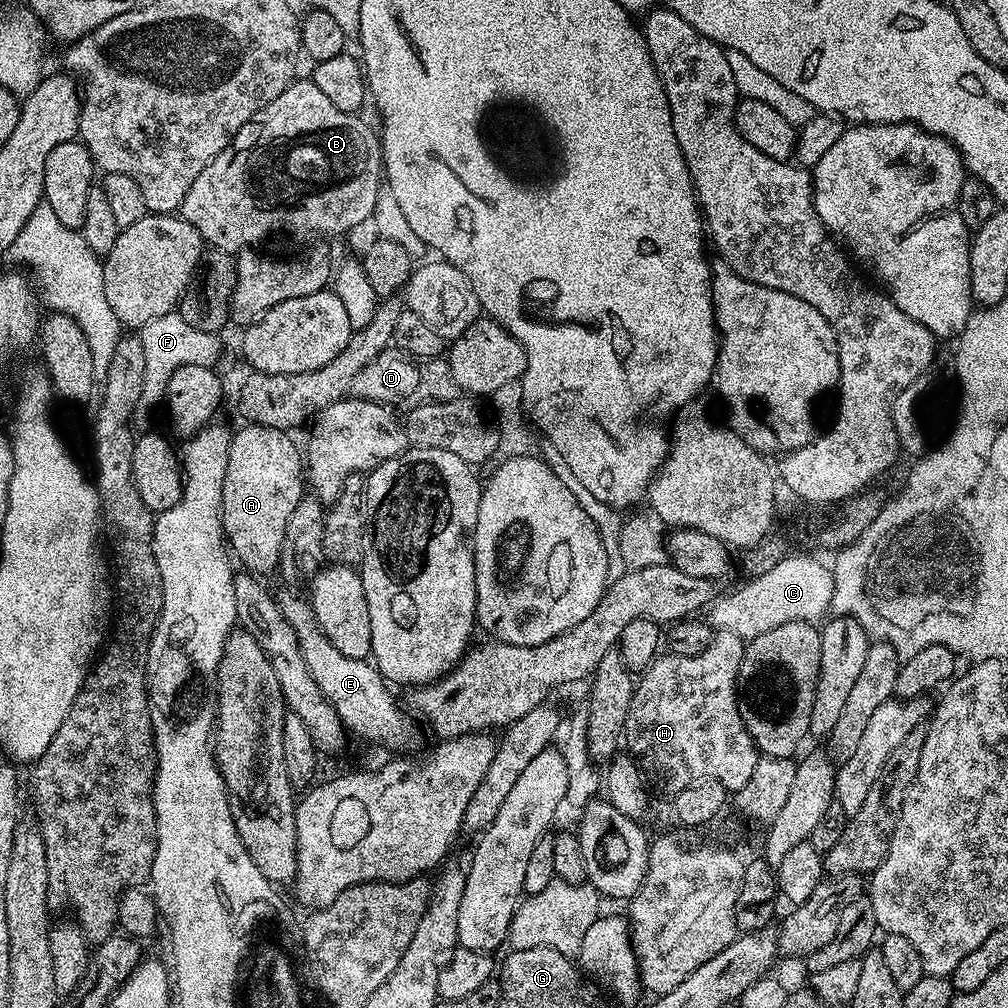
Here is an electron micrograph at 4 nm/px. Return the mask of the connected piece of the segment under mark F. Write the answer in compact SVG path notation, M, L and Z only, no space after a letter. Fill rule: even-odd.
M178 312L162 315L148 322L138 330L146 357L145 381L142 382L142 395L135 403L135 414L132 419L133 429L143 434L151 429L150 412L163 401L165 388L170 374L182 365L206 365L213 367L220 354L220 339L215 333L200 331L190 326Z

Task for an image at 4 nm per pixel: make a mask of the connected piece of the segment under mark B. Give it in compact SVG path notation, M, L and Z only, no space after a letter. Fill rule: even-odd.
M310 78L292 81L274 102L270 102L194 178L194 186L186 190L178 215L190 222L215 251L239 254L251 249L271 232L317 232L320 236L340 236L359 224L367 225L374 214L378 194L384 180L384 149L380 137L359 115L338 110L314 86Z

